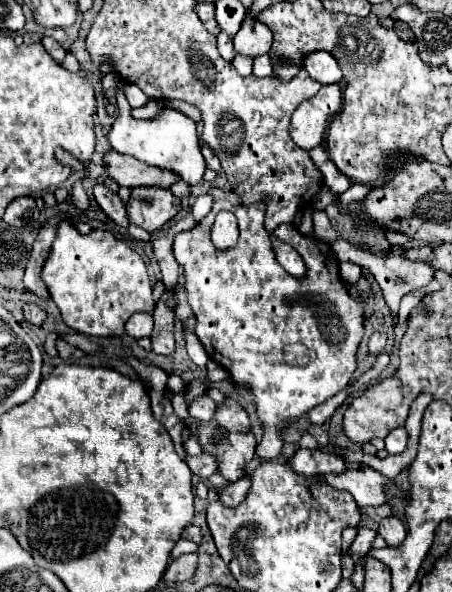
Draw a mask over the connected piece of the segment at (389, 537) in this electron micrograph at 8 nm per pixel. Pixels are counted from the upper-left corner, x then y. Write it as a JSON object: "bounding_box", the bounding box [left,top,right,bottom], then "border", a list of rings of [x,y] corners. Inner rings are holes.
{"bounding_box":[378,514,406,546],"border":[[[390,514],[380,522],[378,534],[388,542],[388,546],[398,546],[406,538],[406,526],[404,526],[404,522],[400,518]]]}

